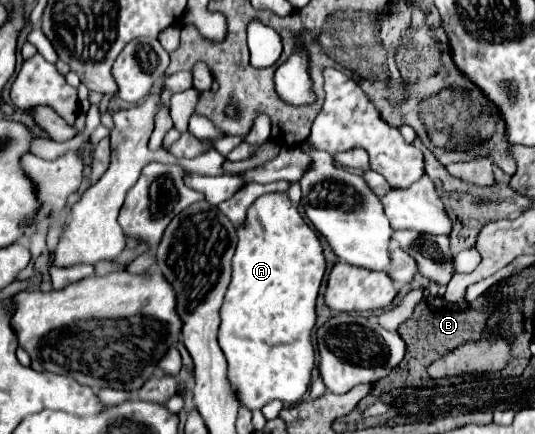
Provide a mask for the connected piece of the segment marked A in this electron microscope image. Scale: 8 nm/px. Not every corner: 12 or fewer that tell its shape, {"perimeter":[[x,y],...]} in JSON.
{"perimeter":[[284,192],[238,228],[218,344],[240,406],[296,404],[326,260]]}

